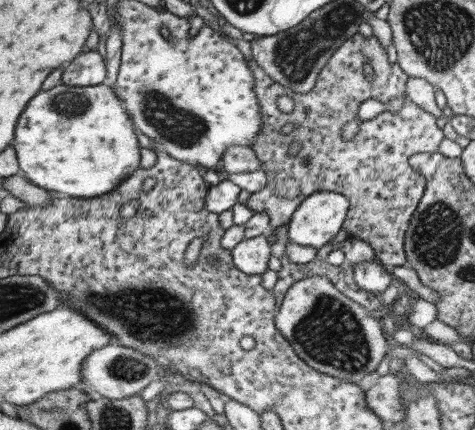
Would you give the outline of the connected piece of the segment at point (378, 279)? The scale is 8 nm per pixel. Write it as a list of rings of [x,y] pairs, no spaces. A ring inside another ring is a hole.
[[[376,259],[357,263],[352,267],[352,271],[357,285],[378,297],[391,283],[390,269],[381,265]]]

